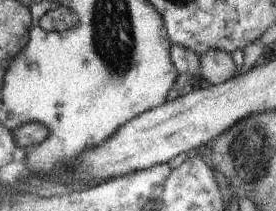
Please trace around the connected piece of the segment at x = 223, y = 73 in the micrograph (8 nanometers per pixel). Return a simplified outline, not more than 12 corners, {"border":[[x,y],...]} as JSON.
{"border":[[209,49],[199,55],[199,79],[211,85],[239,74],[231,54]]}

